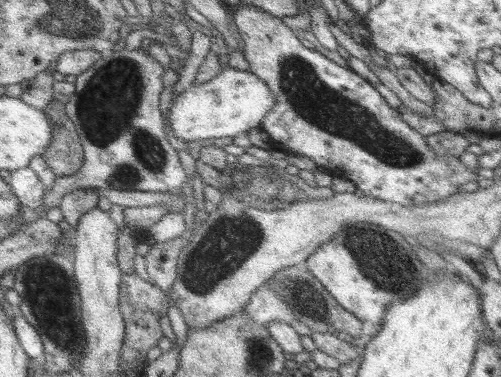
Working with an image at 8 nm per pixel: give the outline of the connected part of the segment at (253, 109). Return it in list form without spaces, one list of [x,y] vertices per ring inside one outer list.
[[[226,66],[216,76],[202,84],[190,85],[176,97],[168,109],[168,126],[178,140],[206,140],[236,136],[256,128],[275,104],[273,94],[260,79],[248,71]]]

